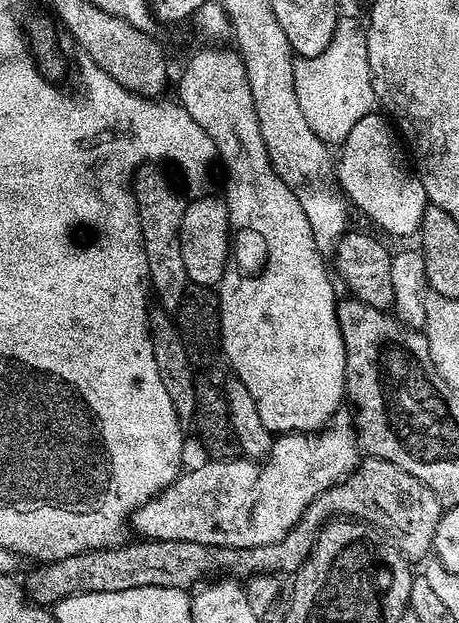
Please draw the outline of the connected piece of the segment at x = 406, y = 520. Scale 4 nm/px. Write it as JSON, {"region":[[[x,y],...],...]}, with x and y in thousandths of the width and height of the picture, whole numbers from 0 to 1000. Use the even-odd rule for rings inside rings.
{"region":[[[802,732],[800,735],[786,737],[784,743],[776,746],[776,751],[767,759],[749,769],[739,770],[728,780],[719,780],[702,793],[693,793],[693,799],[684,799],[684,806],[675,806],[675,812],[662,822],[662,830],[654,833],[654,838],[641,843],[632,852],[603,870],[603,873],[582,873],[580,876],[553,876],[551,880],[466,880],[460,881],[451,873],[434,873],[431,870],[405,870],[403,867],[316,867],[307,865],[305,873],[285,873],[285,870],[272,870],[251,880],[207,880],[205,883],[187,883],[179,889],[153,889],[144,896],[133,899],[109,899],[102,902],[87,902],[76,907],[78,912],[61,926],[50,926],[48,936],[52,939],[52,949],[61,952],[63,963],[74,970],[92,970],[98,973],[120,973],[126,965],[135,960],[153,960],[161,953],[196,953],[198,950],[255,950],[257,947],[292,947],[294,944],[307,944],[309,941],[362,941],[364,944],[399,944],[403,947],[416,945],[420,941],[434,939],[462,917],[488,918],[490,926],[503,928],[516,934],[538,934],[549,929],[551,925],[580,925],[586,921],[643,921],[647,915],[667,902],[667,896],[680,888],[680,876],[684,872],[684,862],[691,854],[697,852],[702,843],[717,831],[730,830],[739,825],[749,831],[765,831],[769,835],[791,835],[795,841],[808,841],[813,848],[826,848],[874,886],[880,888],[882,899],[891,902],[908,902],[924,891],[935,891],[941,886],[941,870],[946,867],[946,857],[954,851],[954,838],[963,827],[963,811],[959,801],[946,793],[946,787],[937,787],[937,780],[928,780],[928,774],[911,774],[911,767],[902,767],[902,761],[885,761],[885,754],[876,754],[876,748],[858,748],[858,742],[841,742],[839,738],[826,738],[819,732]]]}

